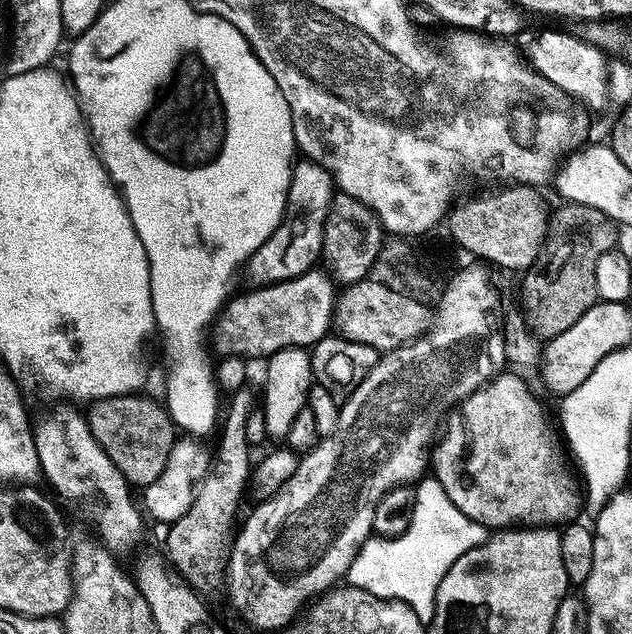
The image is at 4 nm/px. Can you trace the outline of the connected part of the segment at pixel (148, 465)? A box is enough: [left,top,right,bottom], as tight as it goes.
[85,392,177,488]

